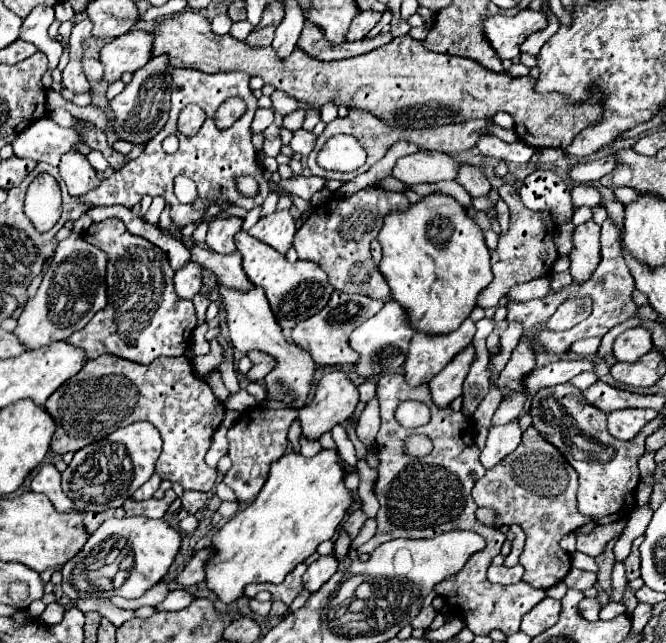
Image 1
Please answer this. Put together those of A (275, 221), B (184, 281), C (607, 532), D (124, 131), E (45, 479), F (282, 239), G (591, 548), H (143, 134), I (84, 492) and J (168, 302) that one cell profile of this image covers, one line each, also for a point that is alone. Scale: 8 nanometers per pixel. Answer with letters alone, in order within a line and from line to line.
A F
B
C G
D H
E
I
J

